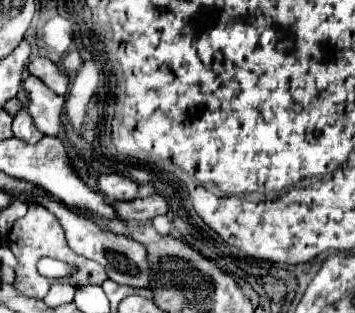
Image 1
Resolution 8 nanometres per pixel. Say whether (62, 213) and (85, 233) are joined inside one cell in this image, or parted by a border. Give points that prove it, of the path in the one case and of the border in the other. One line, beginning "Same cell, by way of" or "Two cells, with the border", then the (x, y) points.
Same cell, by way of (74, 223)

